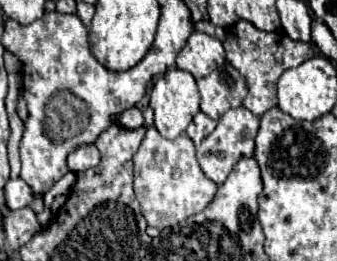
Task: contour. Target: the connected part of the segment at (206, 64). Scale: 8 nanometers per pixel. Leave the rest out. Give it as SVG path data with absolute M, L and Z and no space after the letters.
M193 31L177 55L177 67L189 71L195 79L207 77L215 67L225 63L223 43L207 33Z

